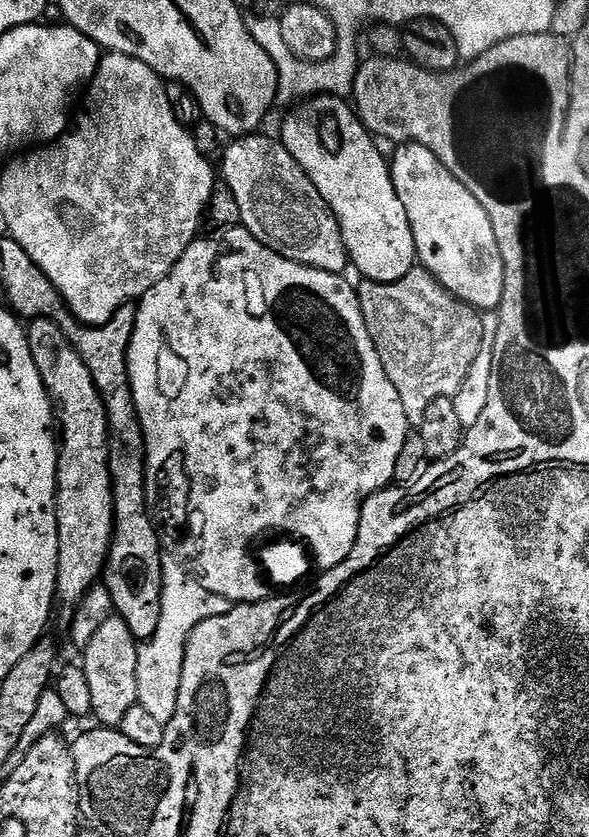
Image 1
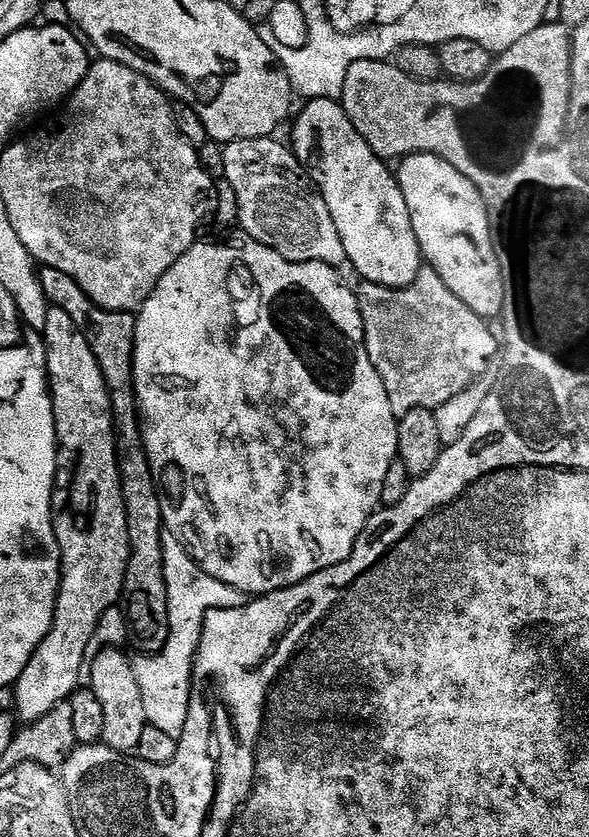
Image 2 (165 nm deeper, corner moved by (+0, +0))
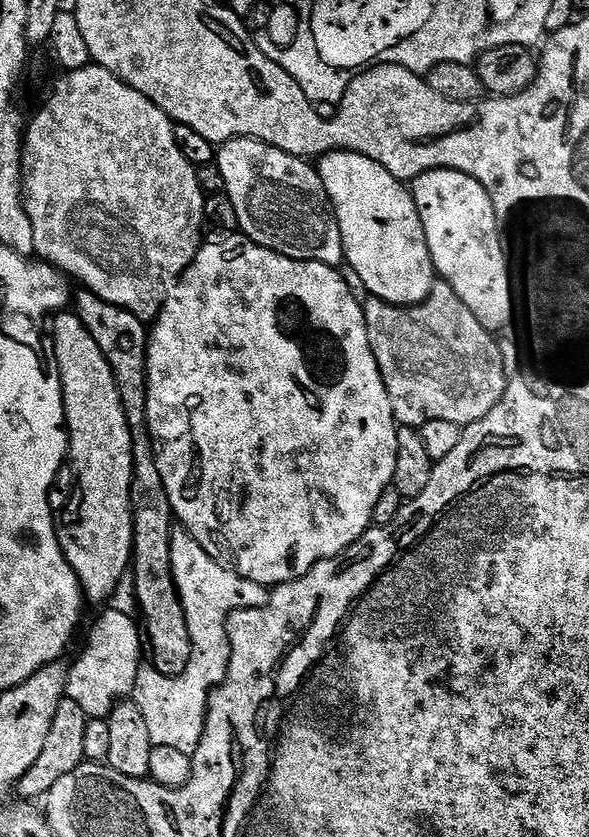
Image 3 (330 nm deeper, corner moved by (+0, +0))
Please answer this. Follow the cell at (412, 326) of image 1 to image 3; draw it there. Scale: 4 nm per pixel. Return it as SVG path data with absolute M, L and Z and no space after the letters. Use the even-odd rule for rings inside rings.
M437 282L431 294L420 304L401 306L384 300L368 298L363 301L366 330L382 382L390 394L390 406L400 426L420 429L426 422L454 422L467 426L486 418L502 398L508 385L505 356L493 333L487 332L470 314L470 310L454 294L449 284Z

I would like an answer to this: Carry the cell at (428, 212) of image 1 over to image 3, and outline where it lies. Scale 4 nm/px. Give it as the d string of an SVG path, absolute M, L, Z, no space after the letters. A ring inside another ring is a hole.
M449 168L424 172L411 181L410 191L426 230L426 242L439 279L462 298L470 314L482 322L487 332L501 333L506 326L506 273L490 194L473 176Z

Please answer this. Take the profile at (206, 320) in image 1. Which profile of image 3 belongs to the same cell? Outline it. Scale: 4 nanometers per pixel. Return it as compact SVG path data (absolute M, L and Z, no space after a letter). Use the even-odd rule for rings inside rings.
M224 234L220 237L222 237L221 240L216 240L213 244L201 243L199 254L183 276L177 280L175 286L168 291L166 302L162 306L159 316L151 325L148 337L148 397L146 398L148 435L152 437L152 446L156 449L158 474L162 474L162 486L166 486L172 515L178 521L179 527L185 528L196 539L198 546L202 546L202 550L206 550L206 554L210 554L210 558L214 558L214 562L218 562L218 566L222 566L250 582L258 582L265 586L279 586L302 578L318 562L329 560L345 552L354 542L361 540L369 528L373 527L374 506L378 506L378 498L382 498L384 491L393 487L392 479L398 462L398 425L394 410L390 406L390 394L382 382L382 374L378 370L378 362L374 358L370 346L364 305L359 299L356 301L351 286L339 276L341 273L322 262L291 260L274 250L266 250L262 246L258 246L249 236L243 234Z

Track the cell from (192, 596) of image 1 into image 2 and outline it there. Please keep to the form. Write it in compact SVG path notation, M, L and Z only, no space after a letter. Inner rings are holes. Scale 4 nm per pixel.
M168 534L163 537L162 554L164 555L164 581L166 582L166 598L168 599L168 637L166 638L166 646L155 654L140 654L132 660L132 669L134 670L134 678L138 678L138 690L142 690L142 710L146 710L146 718L148 724L158 726L158 730L164 731L166 734L179 738L182 730L186 726L186 718L190 715L194 708L194 669L196 667L196 651L200 645L202 632L204 630L204 619L211 608L243 608L246 603L245 593L234 590L234 586L226 586L226 582L218 582L218 578L214 578L210 574L206 574L206 570L200 568L200 563L184 549L182 542L178 542L178 538Z

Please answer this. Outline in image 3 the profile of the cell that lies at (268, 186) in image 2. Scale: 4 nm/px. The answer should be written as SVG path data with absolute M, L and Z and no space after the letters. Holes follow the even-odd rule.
M237 138L219 145L214 163L222 170L224 192L234 204L239 231L243 235L249 236L258 246L274 250L291 260L313 260L334 269L345 263L344 243L336 213L332 211L319 171L313 165L311 168L307 159L291 156L289 152L278 150L261 140Z

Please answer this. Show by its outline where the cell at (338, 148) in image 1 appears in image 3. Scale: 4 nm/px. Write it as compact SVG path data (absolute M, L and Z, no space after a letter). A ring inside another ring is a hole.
M326 152L319 157L318 171L336 213L347 267L356 271L367 295L401 306L423 302L438 282L438 273L409 185L357 152Z

